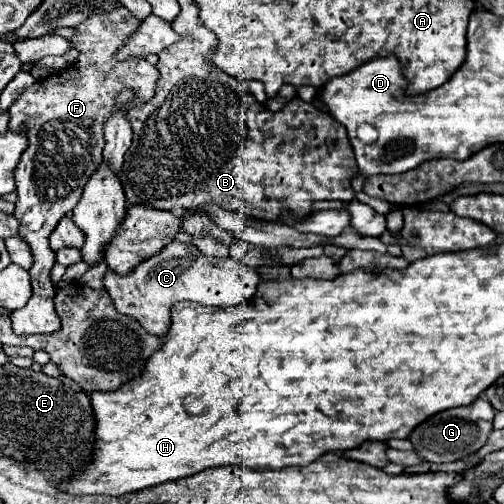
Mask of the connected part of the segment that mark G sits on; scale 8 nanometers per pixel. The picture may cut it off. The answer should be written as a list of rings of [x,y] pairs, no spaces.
[[[477,398],[471,406],[459,406],[459,408],[451,408],[451,410],[443,410],[431,418],[427,418],[423,424],[419,424],[409,440],[415,448],[415,452],[429,462],[455,462],[461,458],[467,458],[469,454],[477,452],[485,442],[489,432],[493,430],[493,416],[495,410],[493,406],[483,400]]]

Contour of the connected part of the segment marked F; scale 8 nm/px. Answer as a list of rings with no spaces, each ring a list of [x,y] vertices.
[[[127,8],[111,12],[99,12],[93,14],[83,26],[77,26],[77,34],[71,40],[73,48],[81,52],[79,60],[71,64],[65,70],[51,72],[47,78],[37,80],[33,86],[29,86],[9,108],[9,130],[11,132],[21,132],[25,130],[27,134],[27,150],[21,156],[19,166],[15,168],[15,184],[17,184],[17,204],[15,204],[15,218],[21,222],[19,234],[27,240],[27,244],[33,250],[33,266],[29,270],[31,274],[31,288],[33,296],[27,302],[27,306],[13,310],[11,312],[11,322],[13,322],[13,332],[19,336],[29,336],[29,334],[53,334],[61,328],[59,316],[55,314],[53,308],[53,298],[55,298],[55,288],[49,280],[51,268],[55,264],[55,252],[49,248],[49,234],[55,230],[59,220],[67,216],[79,202],[83,188],[87,180],[93,176],[93,172],[101,164],[101,152],[105,146],[105,136],[103,136],[103,124],[111,114],[115,112],[115,100],[123,90],[133,90],[135,98],[131,98],[131,108],[143,102],[149,102],[155,94],[155,86],[159,80],[159,70],[151,66],[145,58],[127,58],[123,62],[115,60],[115,54],[127,44],[129,34],[133,34],[141,26],[141,20],[135,18]]]

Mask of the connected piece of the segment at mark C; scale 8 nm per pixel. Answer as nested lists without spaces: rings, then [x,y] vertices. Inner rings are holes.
[[[179,240],[171,242],[167,250],[155,254],[147,262],[141,262],[131,274],[119,276],[107,270],[103,286],[109,292],[115,308],[135,318],[147,332],[165,338],[171,326],[171,306],[181,300],[191,300],[205,306],[229,308],[249,300],[255,294],[257,284],[261,282],[259,274],[253,268],[247,268],[233,258],[207,258],[195,246],[185,246]],[[243,272],[243,278],[241,278]]]

